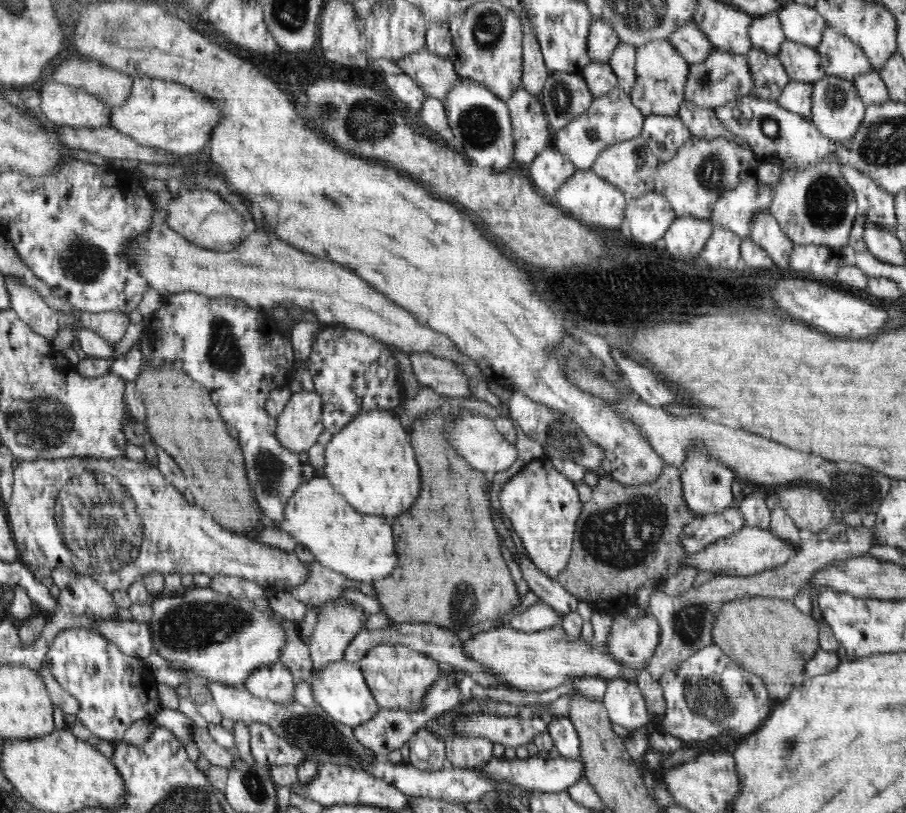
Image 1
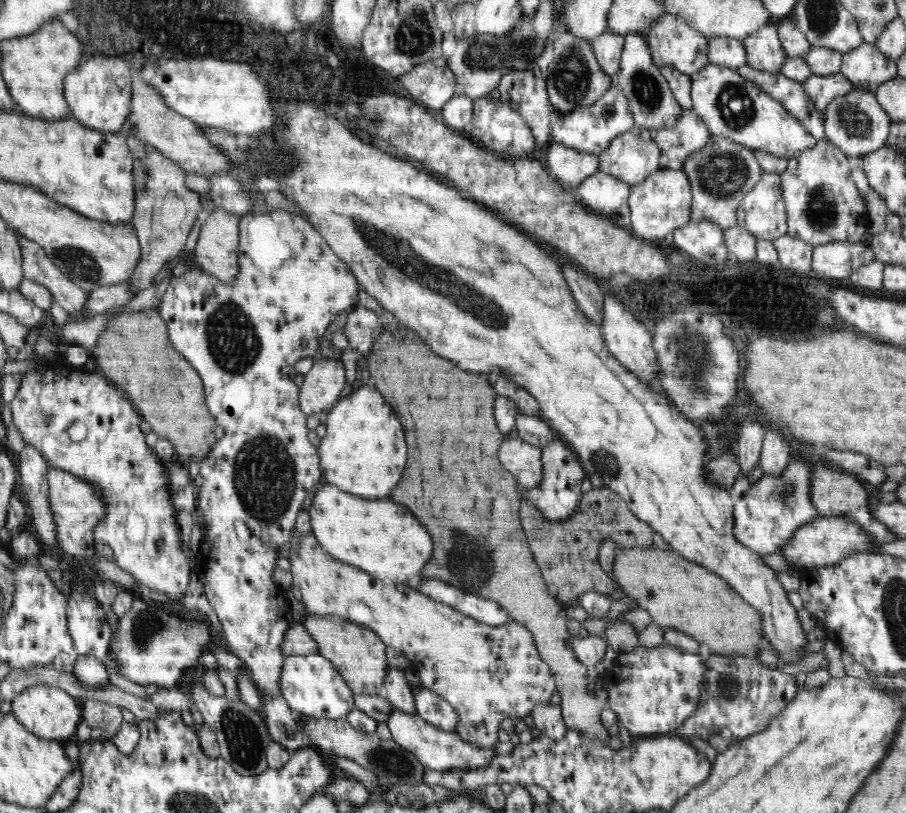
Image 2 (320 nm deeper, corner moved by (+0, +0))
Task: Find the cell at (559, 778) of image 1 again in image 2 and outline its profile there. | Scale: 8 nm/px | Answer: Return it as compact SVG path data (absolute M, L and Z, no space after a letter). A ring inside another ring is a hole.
M395 707L387 718L387 725L394 739L406 753L414 754L416 760L424 765L424 768L435 771L449 771L452 769L479 769L487 767L496 756L491 748L480 748L461 739L457 732L448 732L438 729L437 726L426 722L418 715L402 712Z

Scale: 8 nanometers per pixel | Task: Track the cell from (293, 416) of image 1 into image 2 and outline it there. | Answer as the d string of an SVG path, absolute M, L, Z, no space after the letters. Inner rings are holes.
M318 360L299 388L299 406L307 416L329 412L346 386L346 370L341 360Z

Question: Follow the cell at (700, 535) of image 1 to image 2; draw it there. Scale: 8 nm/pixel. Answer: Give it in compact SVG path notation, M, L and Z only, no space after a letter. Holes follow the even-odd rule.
M790 455L785 469L779 474L764 473L749 490L733 504L732 534L740 544L759 555L776 554L797 527L804 526L820 517L812 501L809 500L810 464L800 456Z

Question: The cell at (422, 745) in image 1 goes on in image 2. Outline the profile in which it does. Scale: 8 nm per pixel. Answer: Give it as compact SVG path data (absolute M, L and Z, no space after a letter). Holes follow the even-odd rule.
M390 664L384 688L387 699L393 706L406 713L417 715L416 705L411 693L411 686L404 677L404 671L399 665Z

